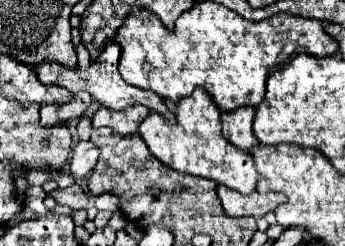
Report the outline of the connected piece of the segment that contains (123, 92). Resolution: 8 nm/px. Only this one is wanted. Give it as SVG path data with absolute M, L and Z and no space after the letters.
M107 44L87 70L79 70L79 68L69 70L69 78L71 72L75 72L77 80L81 80L83 84L81 88L85 88L105 108L123 110L133 104L143 104L149 110L155 110L157 94L135 86L127 86L117 70L119 56L121 56L119 44Z

